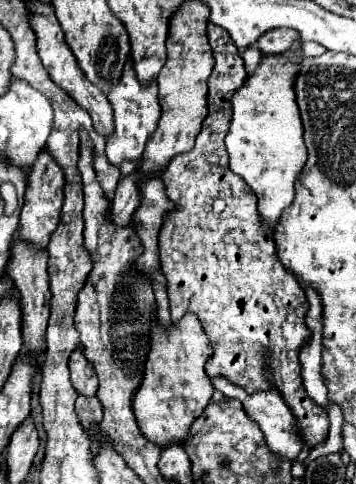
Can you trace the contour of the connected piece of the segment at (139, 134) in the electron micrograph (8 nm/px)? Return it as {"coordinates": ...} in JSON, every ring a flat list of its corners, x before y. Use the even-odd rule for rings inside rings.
{"coordinates":[[127,60,125,72,121,74,119,84,113,86,113,92,109,92,107,98,115,110,115,134,107,138,105,152,107,152,109,162,119,166,123,160,137,160,143,154,149,136,157,128,159,116,161,116,161,108,157,100,157,80,153,80,149,88,141,88,141,82,137,80,137,76,133,76,133,64,131,60]]}

